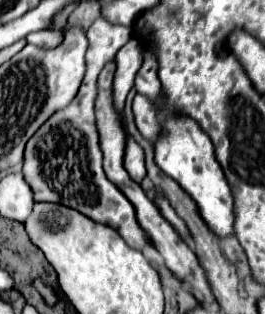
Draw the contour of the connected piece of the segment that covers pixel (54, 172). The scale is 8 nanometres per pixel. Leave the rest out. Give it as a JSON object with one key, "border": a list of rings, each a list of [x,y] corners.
{"border":[[[97,18],[87,30],[87,54],[85,54],[85,76],[75,100],[63,110],[57,110],[27,142],[23,158],[23,178],[35,194],[35,202],[57,202],[79,210],[87,218],[107,224],[119,232],[119,236],[137,250],[149,244],[147,232],[139,226],[131,202],[121,194],[121,190],[107,180],[101,168],[101,148],[95,128],[93,102],[97,92],[97,76],[101,68],[115,58],[117,50],[131,38],[131,28],[117,26],[105,18]]]}

